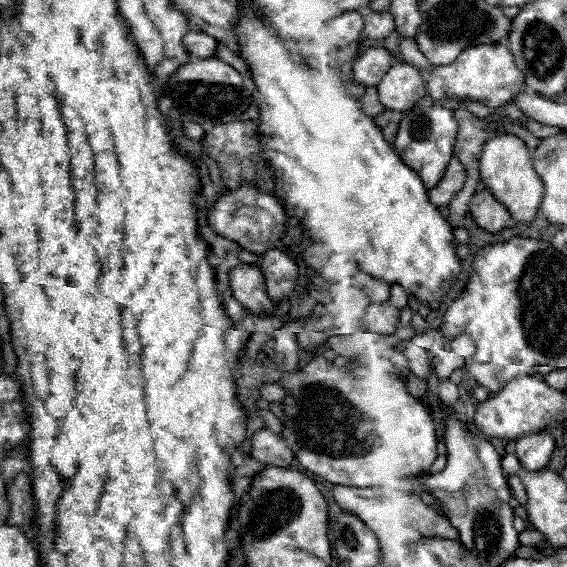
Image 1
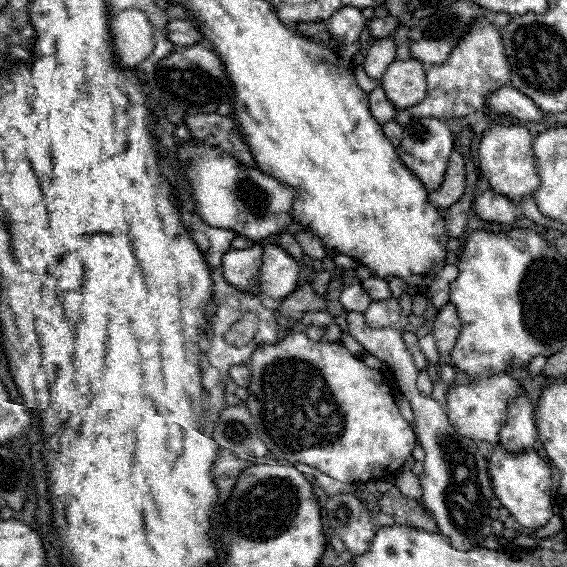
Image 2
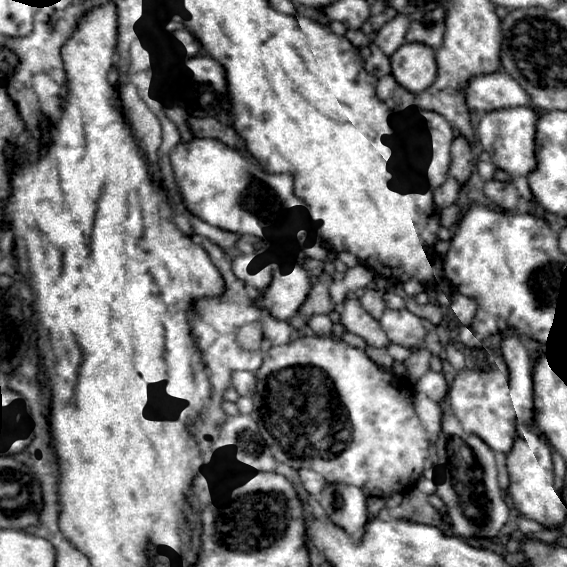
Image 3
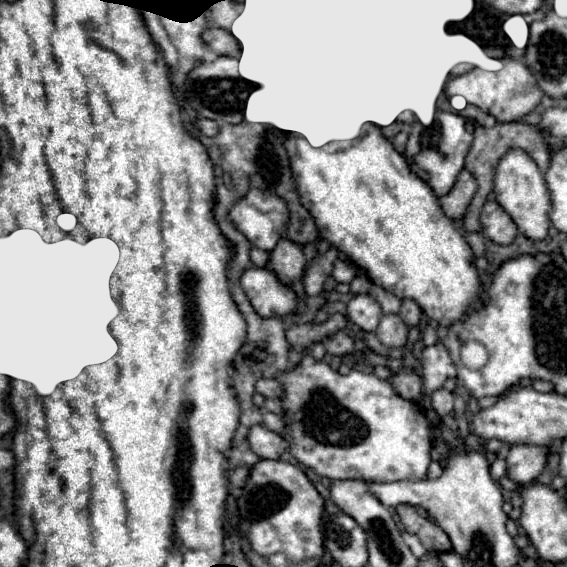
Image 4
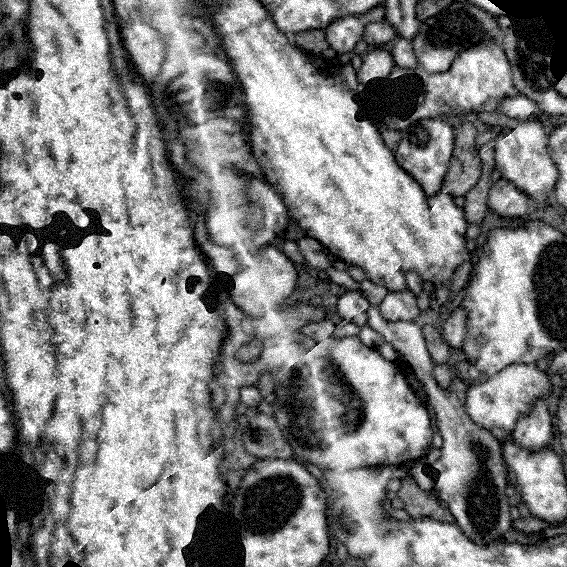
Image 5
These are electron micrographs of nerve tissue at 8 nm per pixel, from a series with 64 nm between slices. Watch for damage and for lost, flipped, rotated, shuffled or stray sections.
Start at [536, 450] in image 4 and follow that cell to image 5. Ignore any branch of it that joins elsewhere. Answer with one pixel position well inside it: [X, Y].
[534, 433]

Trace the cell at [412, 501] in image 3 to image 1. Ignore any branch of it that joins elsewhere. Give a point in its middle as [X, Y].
[429, 521]

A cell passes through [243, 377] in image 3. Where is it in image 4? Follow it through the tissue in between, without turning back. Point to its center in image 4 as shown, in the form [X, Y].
[270, 389]

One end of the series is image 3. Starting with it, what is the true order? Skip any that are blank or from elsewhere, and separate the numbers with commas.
3, 2, 5, 1, 4

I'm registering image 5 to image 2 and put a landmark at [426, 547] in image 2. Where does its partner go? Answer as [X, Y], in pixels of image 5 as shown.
[421, 529]

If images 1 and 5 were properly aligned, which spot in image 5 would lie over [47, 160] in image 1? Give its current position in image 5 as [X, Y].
[49, 170]

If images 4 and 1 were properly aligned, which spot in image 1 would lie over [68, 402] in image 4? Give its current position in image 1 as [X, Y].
[79, 410]

